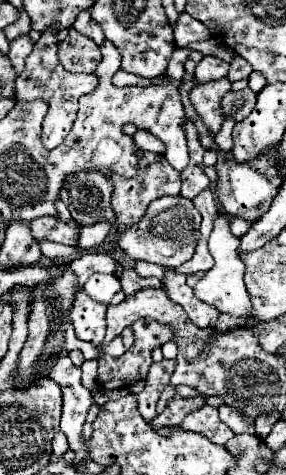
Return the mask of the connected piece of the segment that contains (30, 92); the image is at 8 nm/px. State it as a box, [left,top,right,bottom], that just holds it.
[16,36,96,150]

